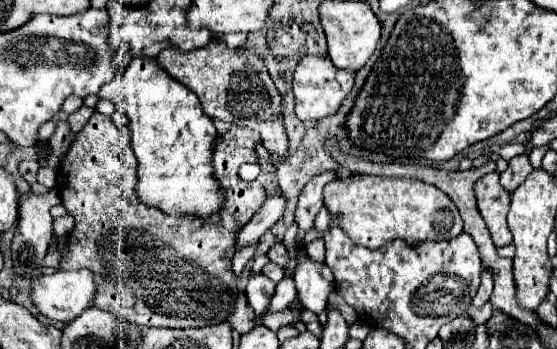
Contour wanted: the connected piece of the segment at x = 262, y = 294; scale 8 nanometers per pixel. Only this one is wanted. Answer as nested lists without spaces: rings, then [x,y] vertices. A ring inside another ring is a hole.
[[[265,274],[249,276],[249,282],[247,282],[247,288],[245,288],[245,294],[247,294],[249,306],[255,310],[257,318],[267,310],[273,292],[275,292],[275,284],[273,284]]]

